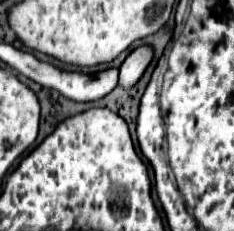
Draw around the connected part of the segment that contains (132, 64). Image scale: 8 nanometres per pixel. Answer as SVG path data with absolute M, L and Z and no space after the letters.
M138 46L134 48L126 60L120 66L120 86L124 88L132 88L140 76L144 74L144 70L148 68L148 64L154 58L154 48L152 46Z

